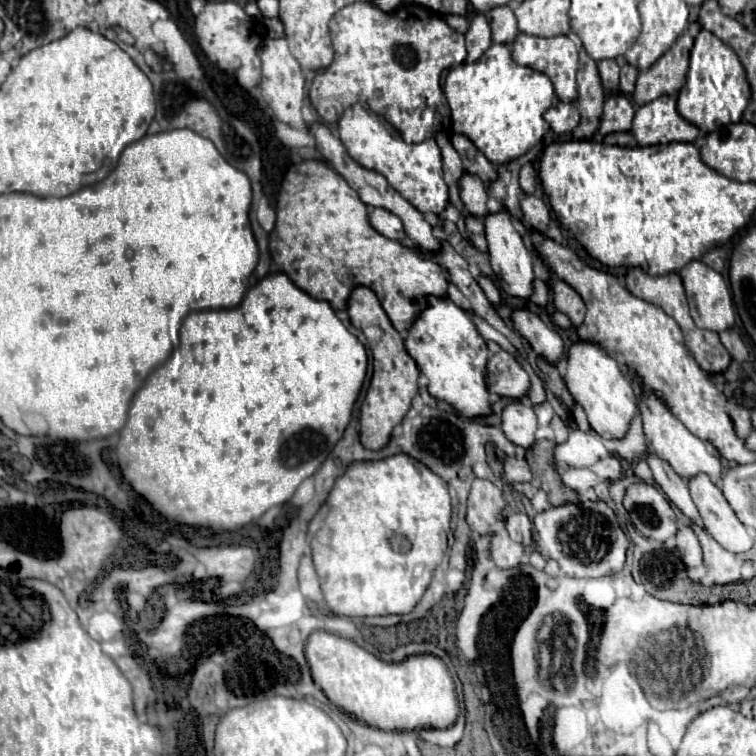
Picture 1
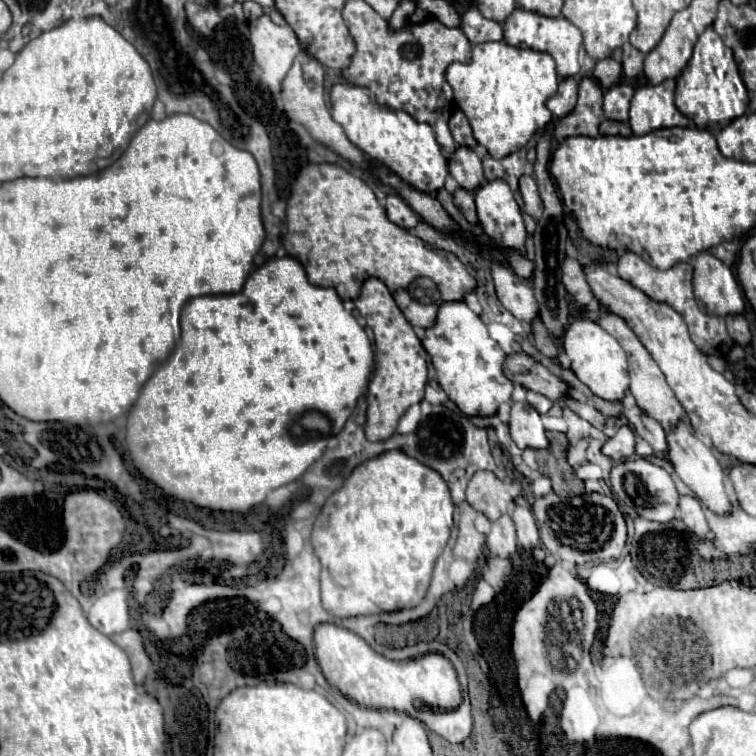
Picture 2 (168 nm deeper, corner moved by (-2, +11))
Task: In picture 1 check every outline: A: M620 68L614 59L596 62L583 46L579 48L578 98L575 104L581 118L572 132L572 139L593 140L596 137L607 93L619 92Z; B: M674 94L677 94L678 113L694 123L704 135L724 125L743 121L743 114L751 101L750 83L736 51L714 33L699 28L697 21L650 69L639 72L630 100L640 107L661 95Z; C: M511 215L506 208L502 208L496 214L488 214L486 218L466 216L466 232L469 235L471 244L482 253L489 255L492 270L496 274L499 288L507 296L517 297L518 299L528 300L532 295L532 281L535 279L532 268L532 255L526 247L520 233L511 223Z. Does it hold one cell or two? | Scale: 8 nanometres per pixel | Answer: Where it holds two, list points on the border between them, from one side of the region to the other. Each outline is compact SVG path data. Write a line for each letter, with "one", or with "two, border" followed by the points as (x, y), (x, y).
A: two, border (597, 62), (599, 79), (606, 93)
B: two, border (699, 28), (693, 38), (690, 49), (688, 68), (684, 76), (685, 81), (677, 94)
C: two, border (483, 218), (484, 236), (487, 253)

